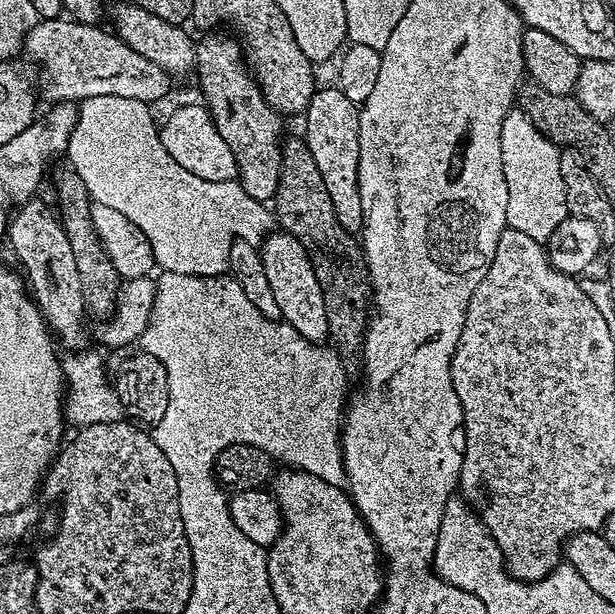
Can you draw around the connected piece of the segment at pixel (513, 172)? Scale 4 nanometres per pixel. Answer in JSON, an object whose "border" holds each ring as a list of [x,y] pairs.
{"border":[[[517,107],[508,111],[500,131],[500,159],[504,163],[504,183],[508,183],[506,224],[543,243],[568,216],[564,175],[560,175],[561,154],[562,149],[539,131],[525,111]]]}

